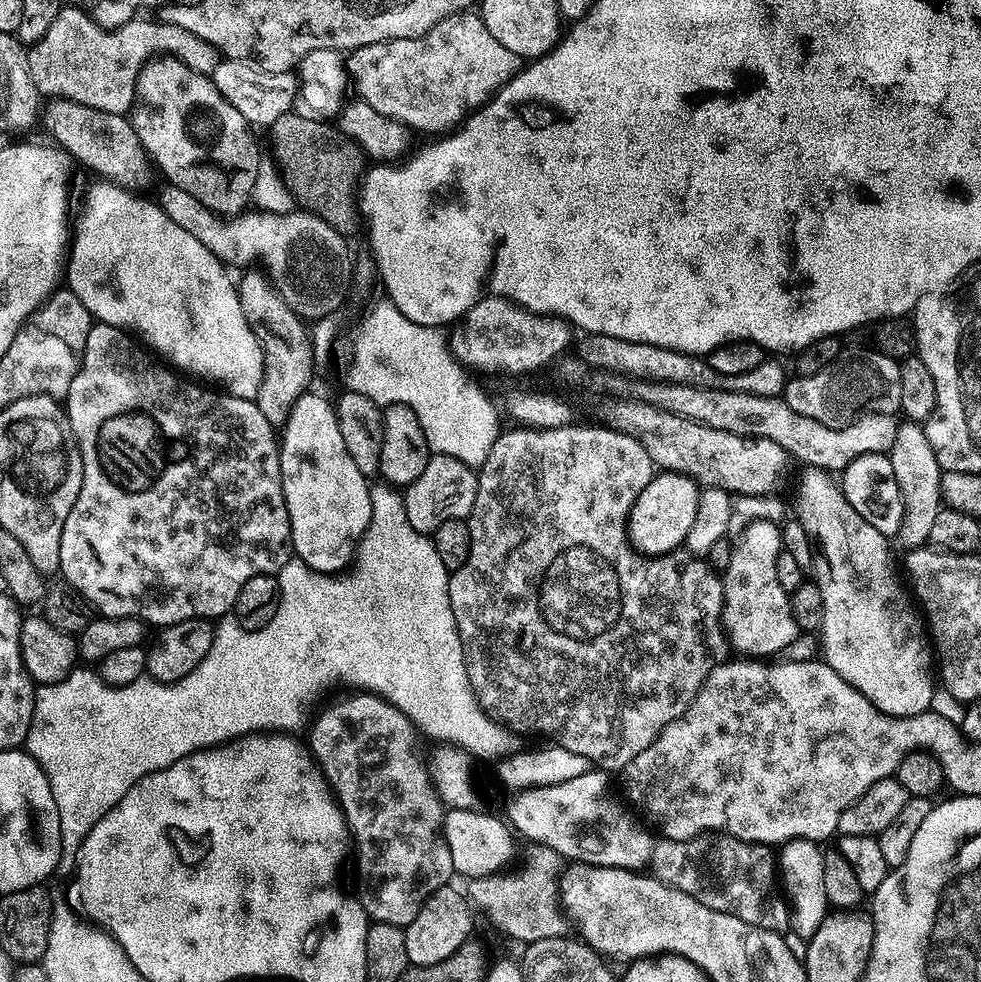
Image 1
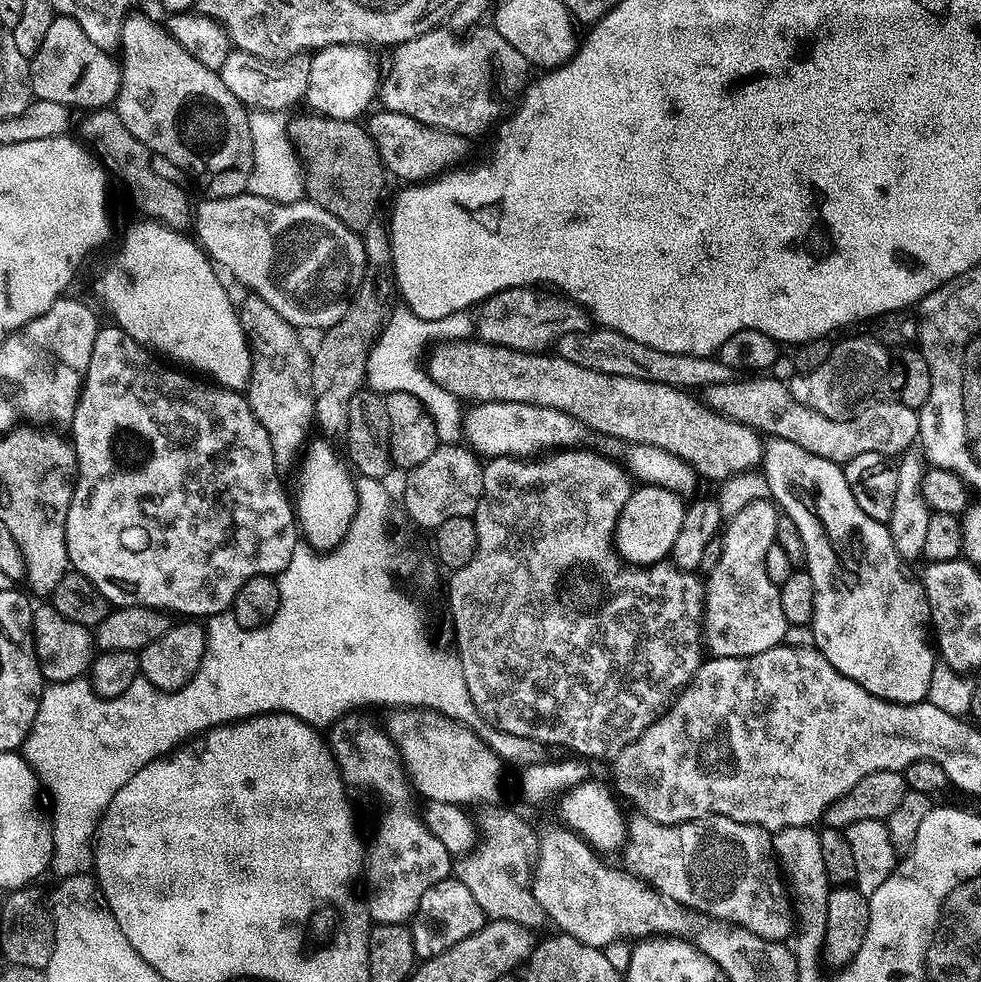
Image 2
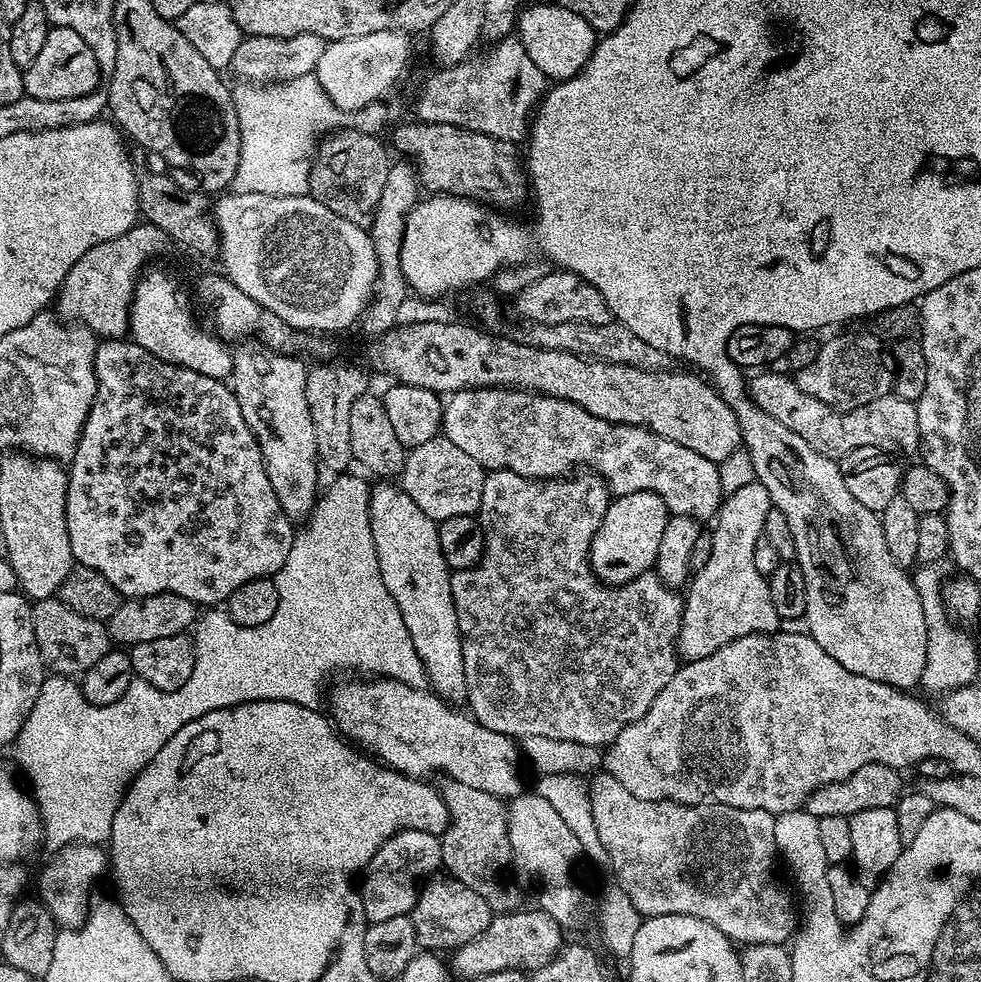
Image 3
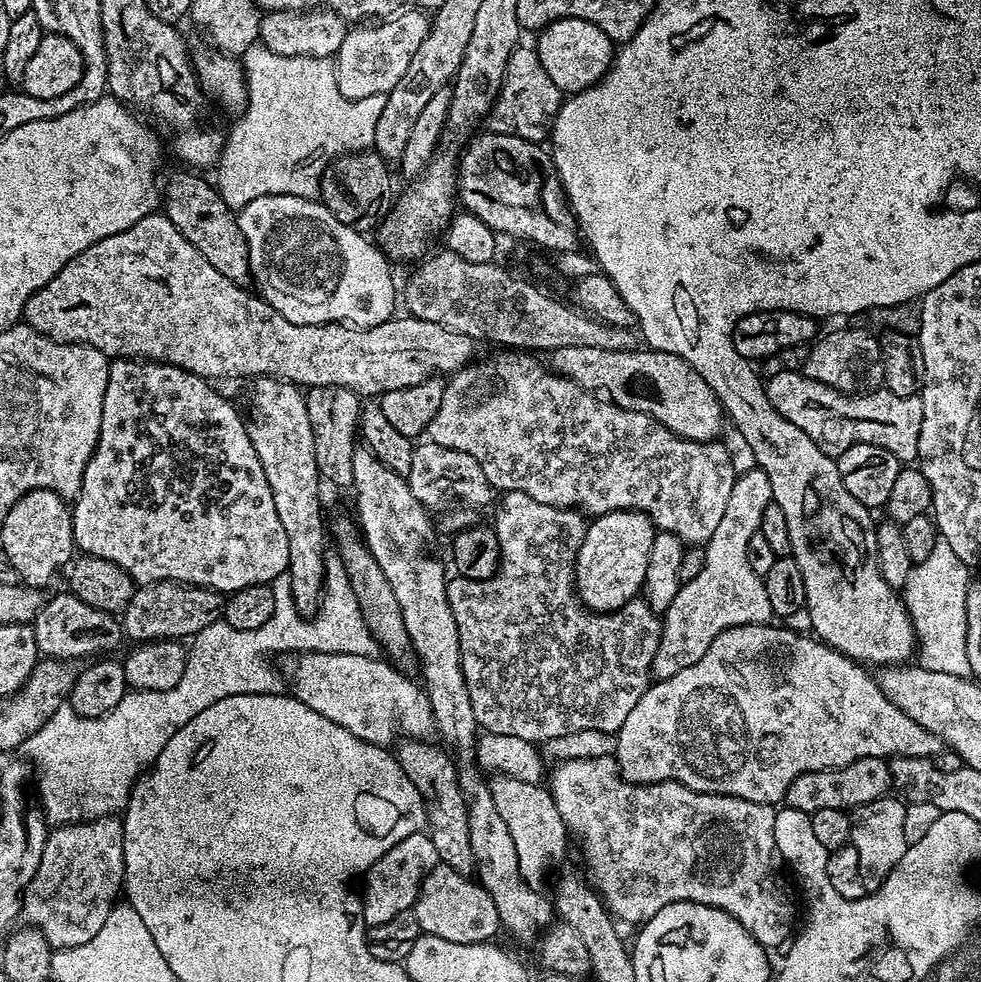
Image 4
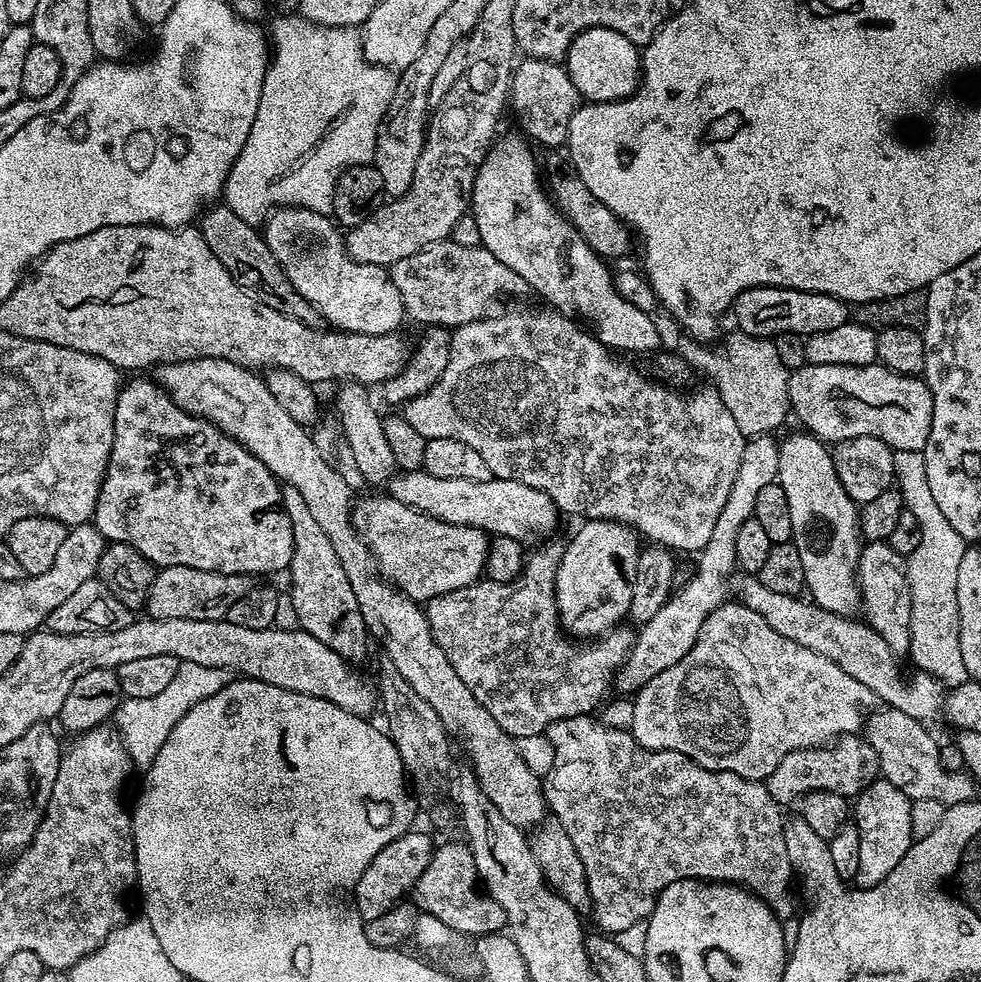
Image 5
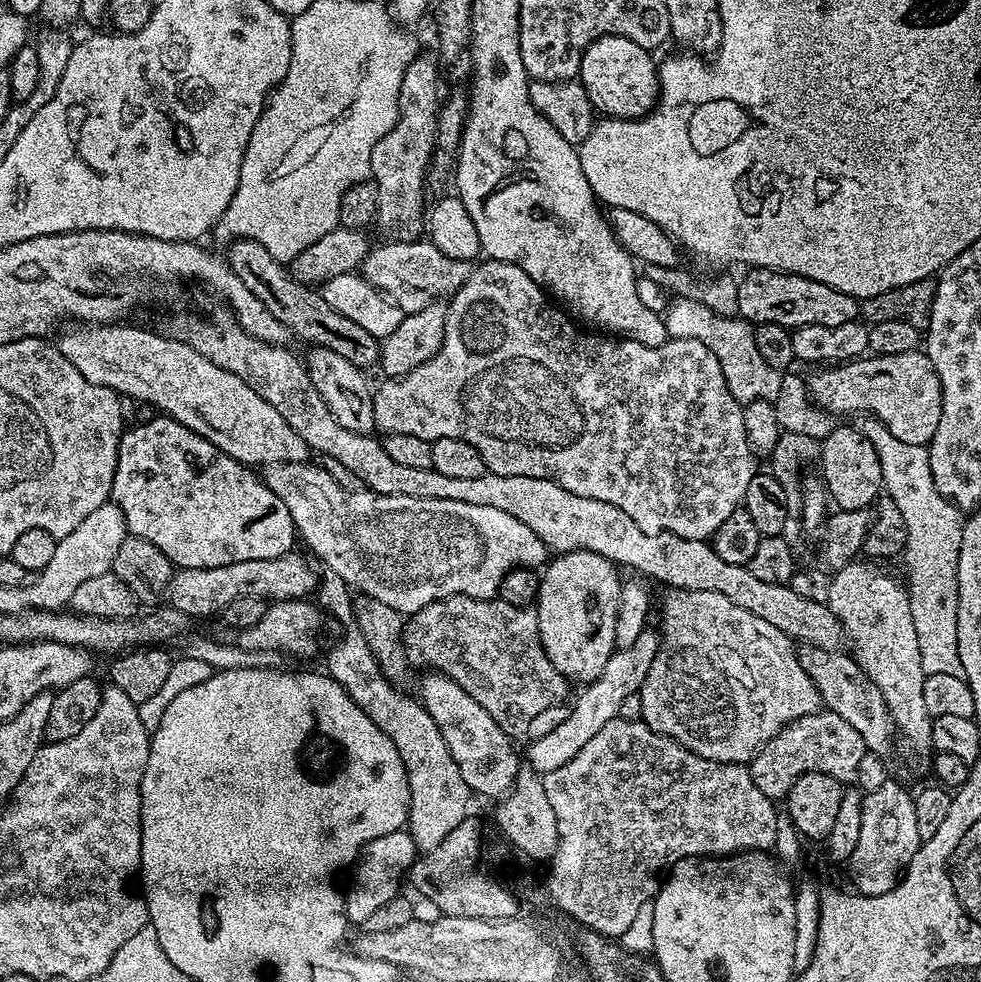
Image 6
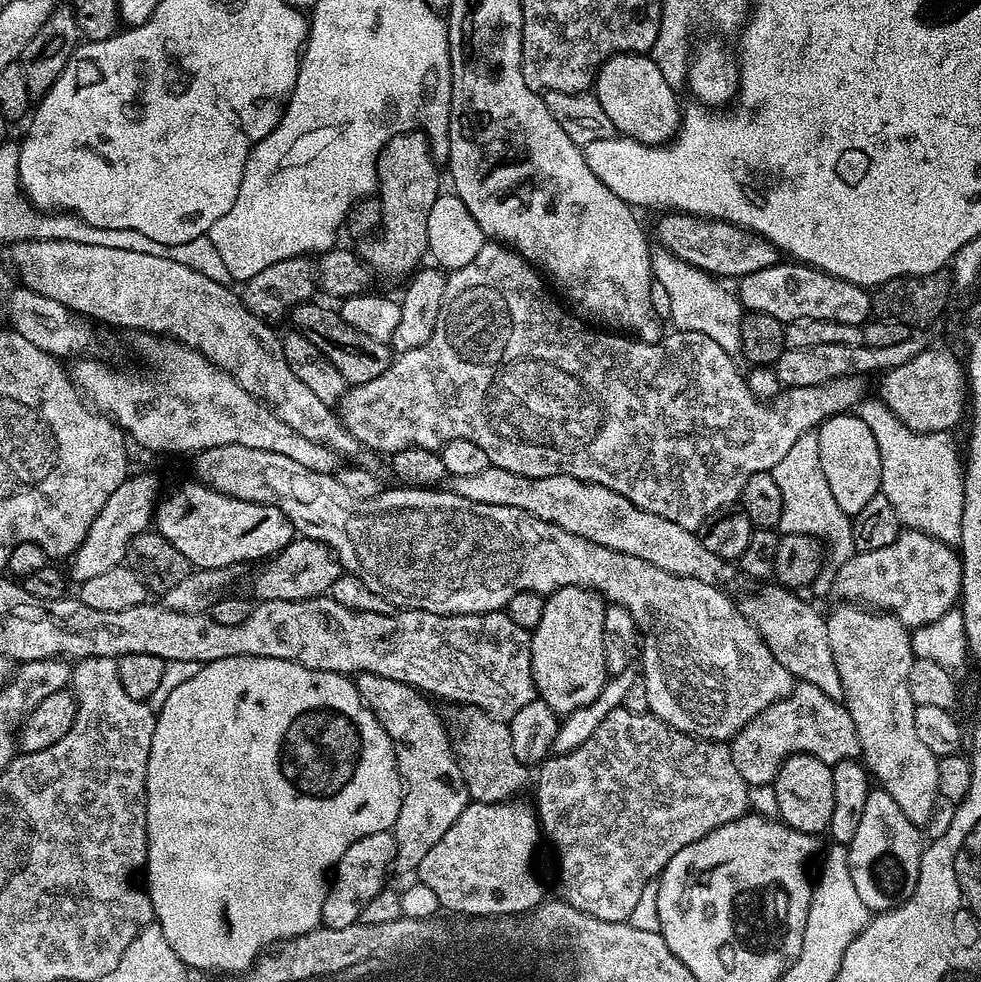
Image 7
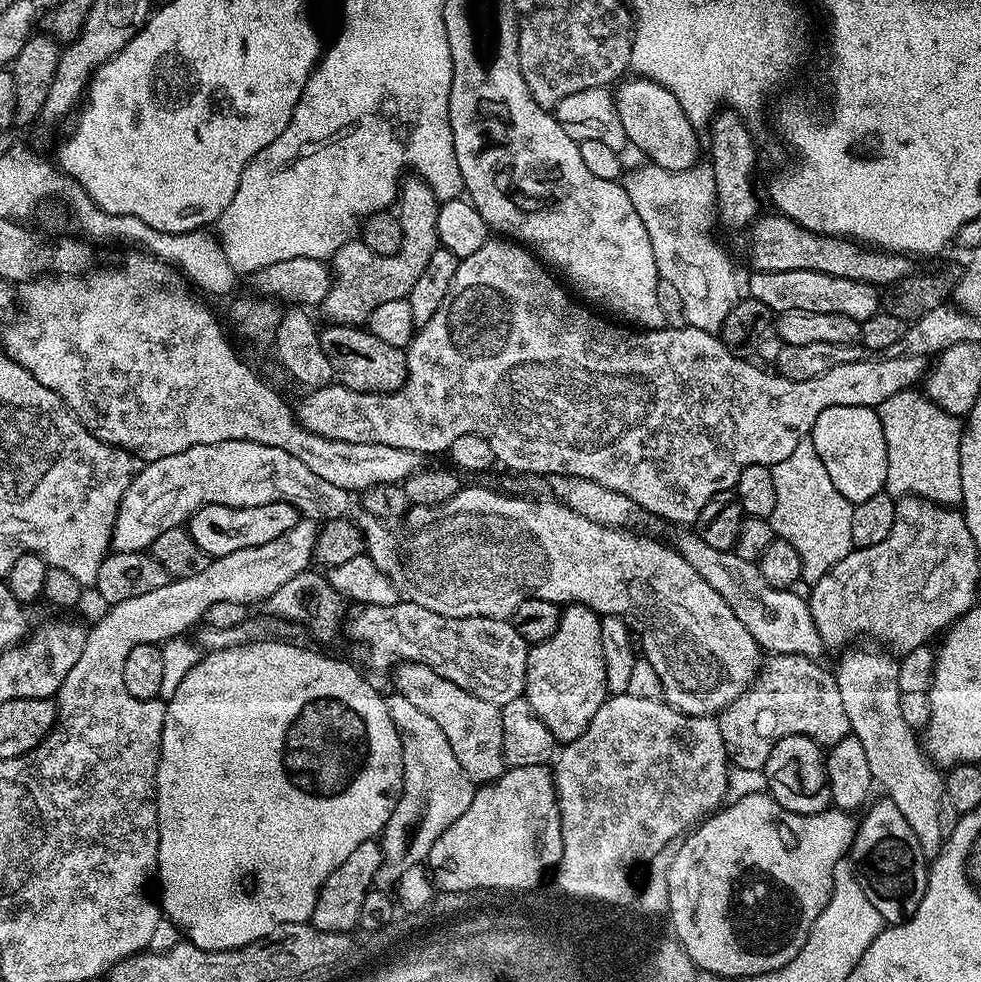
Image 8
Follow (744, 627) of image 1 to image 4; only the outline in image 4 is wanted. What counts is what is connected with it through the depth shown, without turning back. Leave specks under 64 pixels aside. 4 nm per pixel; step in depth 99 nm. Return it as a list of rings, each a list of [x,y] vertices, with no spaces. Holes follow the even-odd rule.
[[[760,467],[737,475],[734,490],[730,490],[730,499],[726,501],[726,511],[722,514],[722,522],[718,522],[718,530],[703,545],[706,550],[706,566],[702,566],[702,574],[685,579],[681,583],[674,602],[670,602],[668,611],[662,616],[662,631],[660,634],[660,652],[672,656],[673,669],[685,668],[688,664],[698,662],[706,650],[710,650],[710,642],[718,638],[720,632],[743,624],[767,624],[773,619],[770,598],[766,598],[764,581],[754,570],[750,570],[750,562],[746,559],[746,546],[750,538],[759,532],[762,522],[762,510],[773,503],[770,478]]]

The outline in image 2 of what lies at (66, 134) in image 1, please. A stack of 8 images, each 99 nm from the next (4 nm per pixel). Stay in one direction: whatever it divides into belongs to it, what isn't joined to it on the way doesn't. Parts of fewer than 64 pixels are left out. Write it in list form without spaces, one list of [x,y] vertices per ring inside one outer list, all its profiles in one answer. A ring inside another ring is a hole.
[[[111,107],[98,108],[87,113],[88,116],[80,124],[79,139],[98,157],[99,163],[113,177],[117,176],[128,187],[136,208],[145,217],[159,220],[161,224],[167,224],[169,228],[177,230],[187,229],[190,224],[190,204],[188,208],[188,196],[168,176],[156,172],[152,165],[153,153],[147,146],[138,142],[130,130],[122,122],[122,118]]]

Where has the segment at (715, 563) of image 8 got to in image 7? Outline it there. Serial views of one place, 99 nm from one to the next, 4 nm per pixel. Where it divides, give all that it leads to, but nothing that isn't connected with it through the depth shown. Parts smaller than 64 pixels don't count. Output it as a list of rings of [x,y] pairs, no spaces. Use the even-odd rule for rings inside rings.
[[[771,586],[739,601],[741,614],[758,630],[758,634],[770,646],[770,654],[786,666],[797,680],[818,686],[830,698],[840,700],[844,695],[842,678],[838,678],[838,666],[834,666],[834,654],[830,654],[827,619],[812,604],[803,600],[795,591]]]

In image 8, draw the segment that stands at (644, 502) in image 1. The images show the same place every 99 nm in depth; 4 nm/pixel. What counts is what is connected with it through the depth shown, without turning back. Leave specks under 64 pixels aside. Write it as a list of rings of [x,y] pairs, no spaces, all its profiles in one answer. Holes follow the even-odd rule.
[[[569,604],[560,613],[558,628],[546,642],[531,645],[526,662],[526,682],[524,683],[524,699],[530,702],[534,714],[546,724],[546,730],[557,742],[567,742],[578,738],[590,726],[590,718],[598,714],[601,704],[606,699],[606,666],[602,658],[602,630],[600,616],[581,604]]]

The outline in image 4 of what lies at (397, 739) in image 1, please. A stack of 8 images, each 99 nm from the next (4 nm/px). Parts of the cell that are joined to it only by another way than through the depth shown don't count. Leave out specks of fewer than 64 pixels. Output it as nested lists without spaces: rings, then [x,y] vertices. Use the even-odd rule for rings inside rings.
[[[416,832],[412,836],[402,838],[374,866],[370,866],[362,877],[362,903],[364,905],[364,923],[371,926],[390,922],[394,914],[402,914],[409,911],[415,905],[420,887],[424,878],[441,863],[438,850],[435,849],[431,835],[424,832]]]

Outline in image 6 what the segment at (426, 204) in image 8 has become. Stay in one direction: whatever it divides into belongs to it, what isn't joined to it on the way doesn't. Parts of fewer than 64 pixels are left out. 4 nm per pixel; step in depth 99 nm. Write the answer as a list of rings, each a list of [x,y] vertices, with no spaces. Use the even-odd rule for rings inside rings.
[[[424,54],[417,55],[416,59],[408,64],[404,72],[402,86],[400,87],[400,117],[396,125],[388,131],[374,146],[370,166],[371,179],[378,186],[378,224],[379,227],[396,228],[399,224],[408,224],[424,208],[424,188],[426,192],[426,177],[432,162],[432,153],[438,147],[438,113],[442,107],[440,96],[440,72],[436,69],[437,61]]]

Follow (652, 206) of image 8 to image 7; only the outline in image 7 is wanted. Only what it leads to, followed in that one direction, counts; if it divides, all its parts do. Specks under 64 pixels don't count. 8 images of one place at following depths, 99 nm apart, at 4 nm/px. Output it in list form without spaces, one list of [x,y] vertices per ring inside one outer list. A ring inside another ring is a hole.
[[[661,246],[652,253],[652,275],[667,289],[671,301],[670,324],[673,329],[706,334],[706,338],[718,342],[722,350],[733,354],[740,352],[740,335],[746,312],[740,307],[735,291],[727,292],[717,277],[686,263]]]

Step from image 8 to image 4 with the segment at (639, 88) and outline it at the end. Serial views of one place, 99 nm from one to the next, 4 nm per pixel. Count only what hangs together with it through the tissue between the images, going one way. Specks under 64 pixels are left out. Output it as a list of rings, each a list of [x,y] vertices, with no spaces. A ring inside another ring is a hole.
[[[582,18],[555,20],[543,29],[535,40],[534,47],[542,66],[563,93],[585,92],[591,84],[597,84],[612,66],[613,40],[597,24],[591,24]]]

